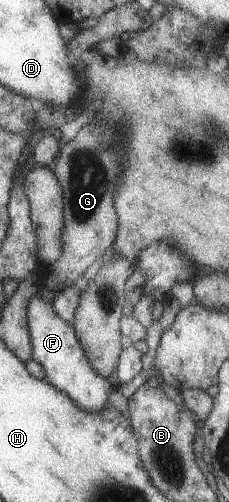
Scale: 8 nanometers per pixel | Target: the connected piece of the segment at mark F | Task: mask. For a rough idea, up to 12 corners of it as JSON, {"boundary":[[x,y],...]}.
{"boundary":[[38,291],[25,308],[31,356],[85,412],[114,387]]}

